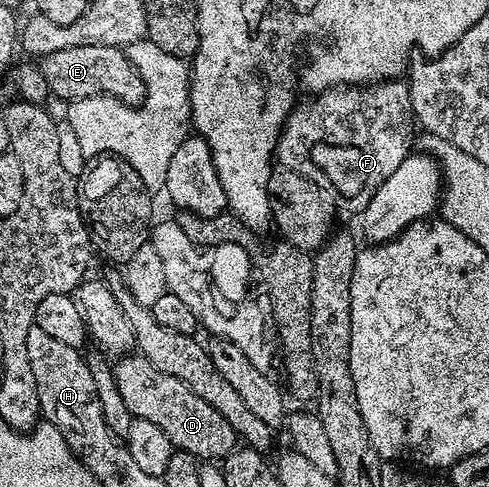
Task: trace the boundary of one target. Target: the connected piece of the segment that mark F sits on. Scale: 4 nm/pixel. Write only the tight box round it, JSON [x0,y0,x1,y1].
[275,80,417,212]

